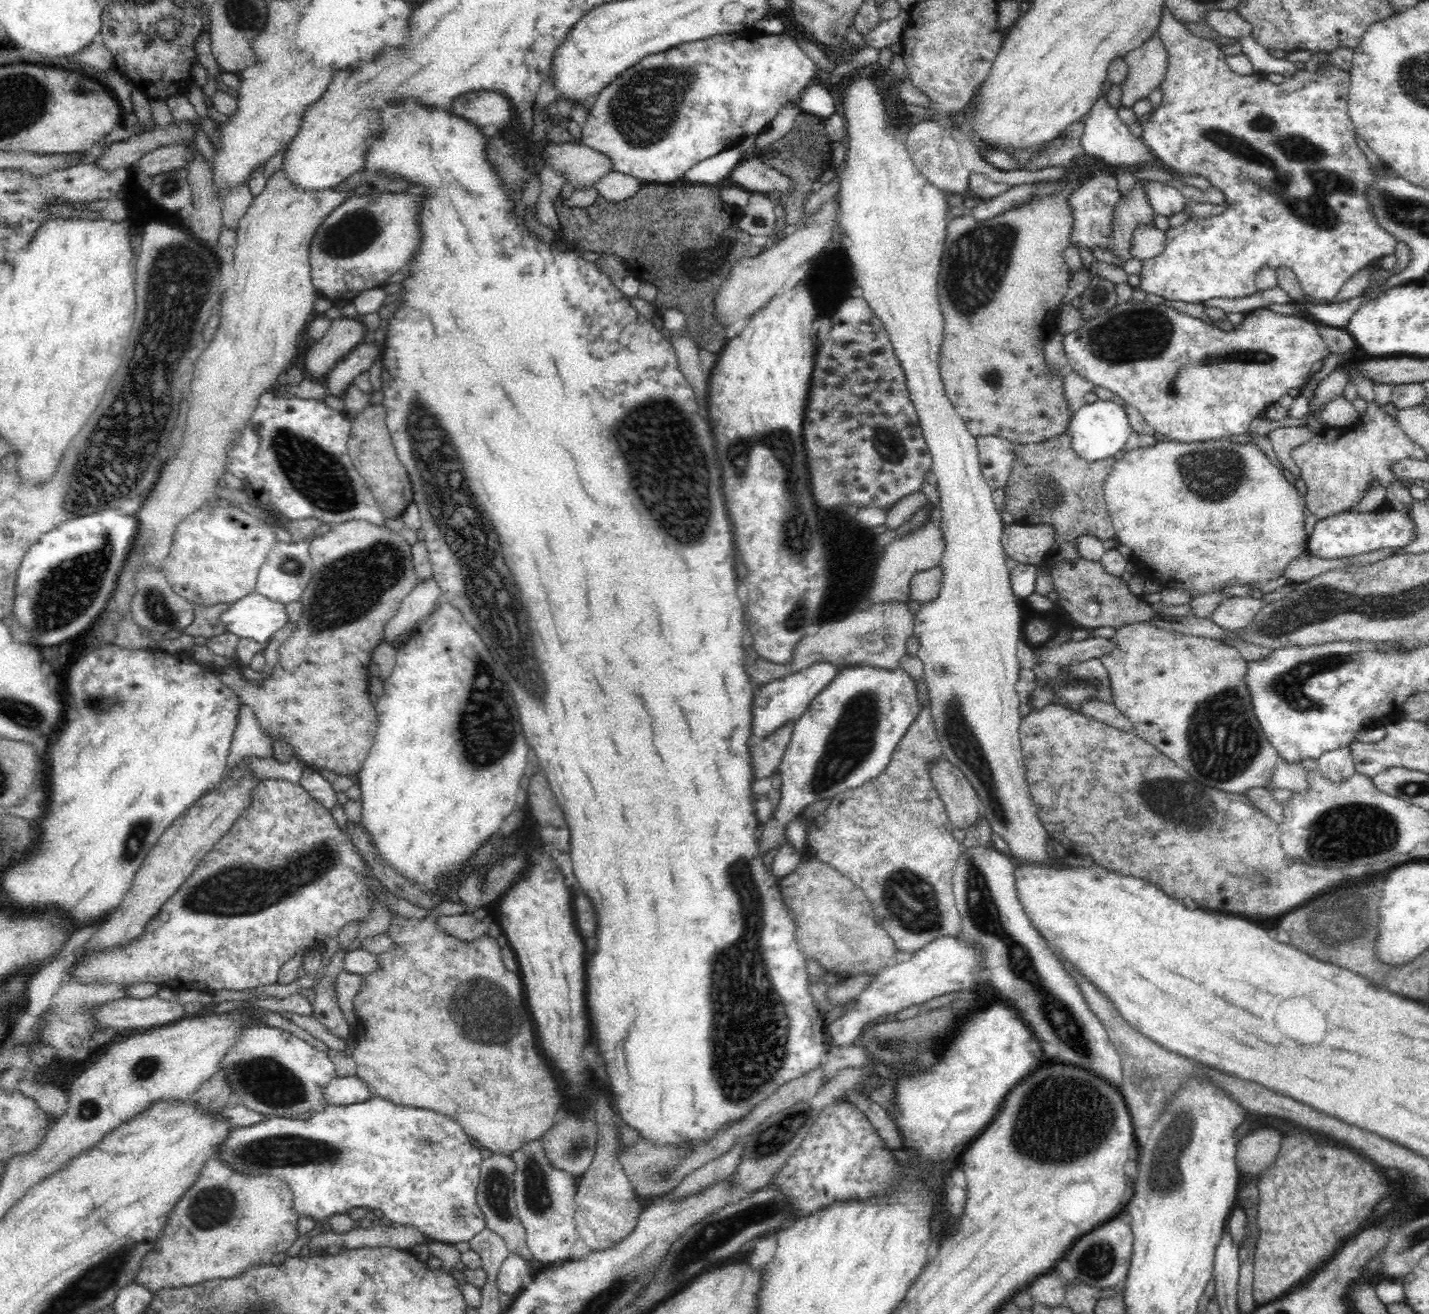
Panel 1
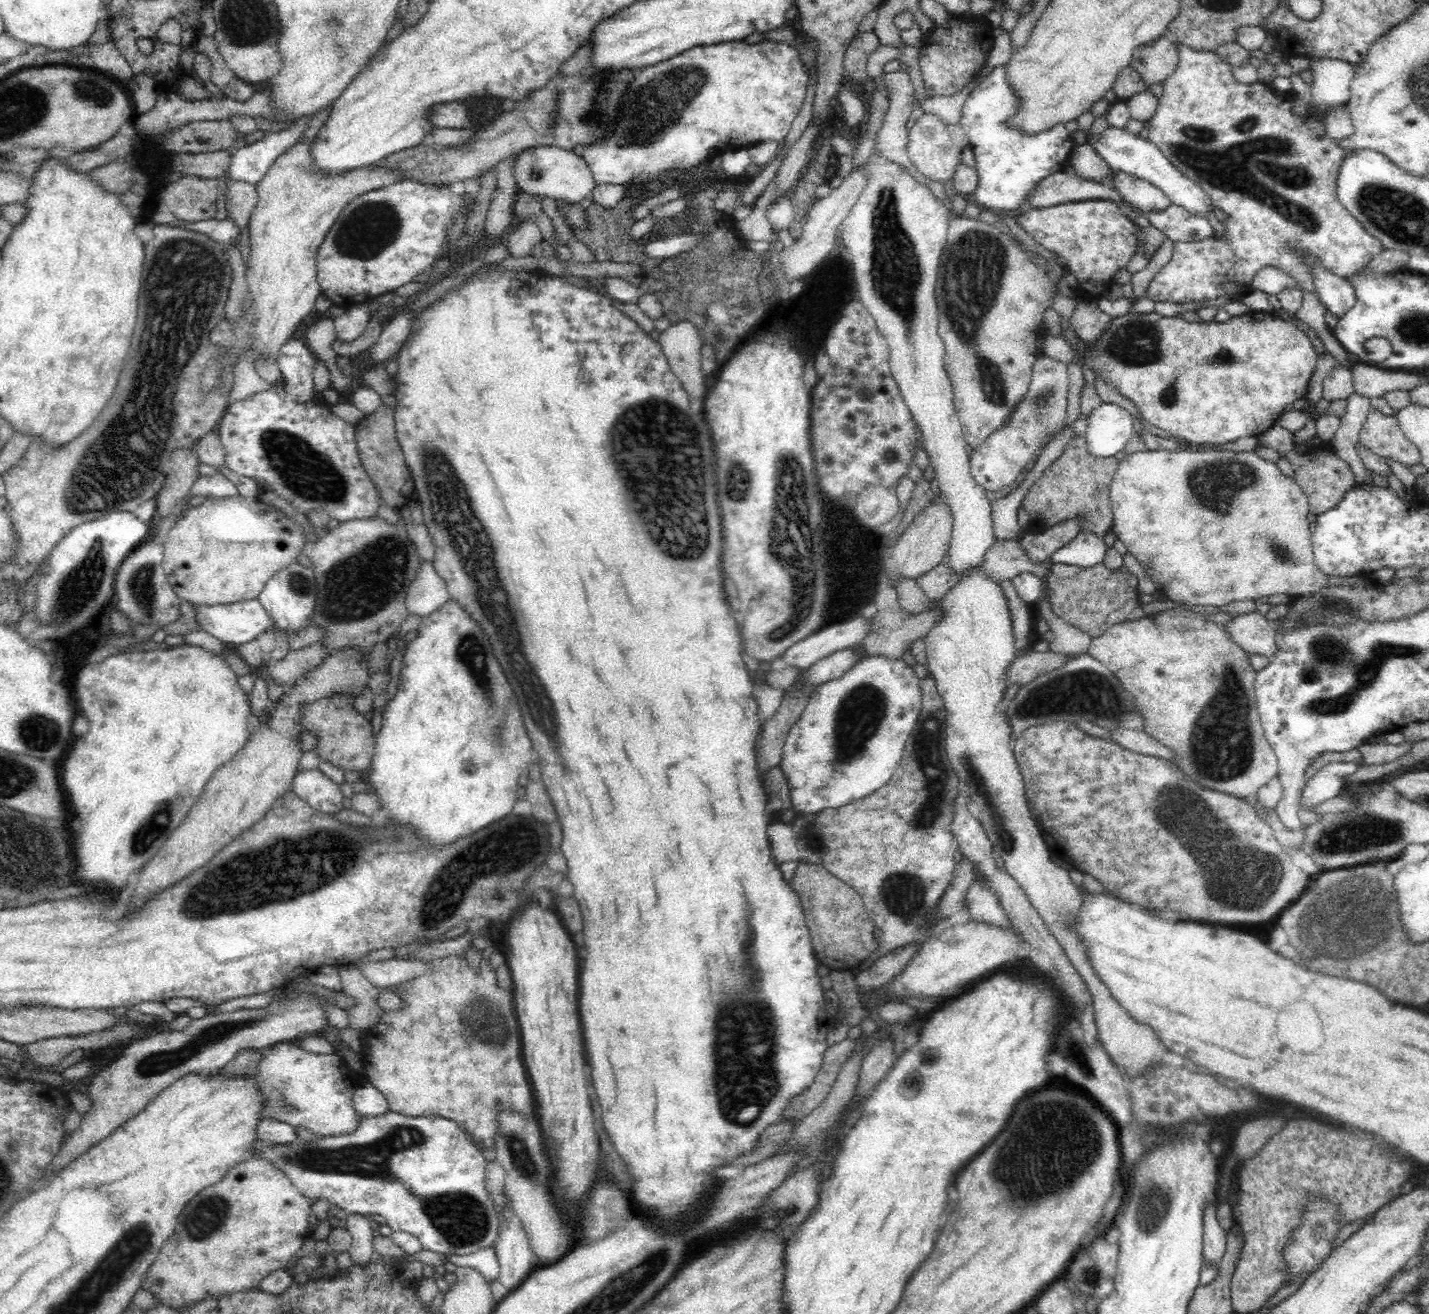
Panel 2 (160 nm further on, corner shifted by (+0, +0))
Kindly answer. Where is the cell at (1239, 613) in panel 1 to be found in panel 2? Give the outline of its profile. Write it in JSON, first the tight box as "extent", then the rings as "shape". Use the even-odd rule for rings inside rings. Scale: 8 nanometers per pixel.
{"extent":[1225,611,1279,658],"shape":[[[1257,611],[1235,615],[1225,626],[1225,630],[1250,656],[1258,654],[1269,658],[1277,653],[1279,633]]]}

